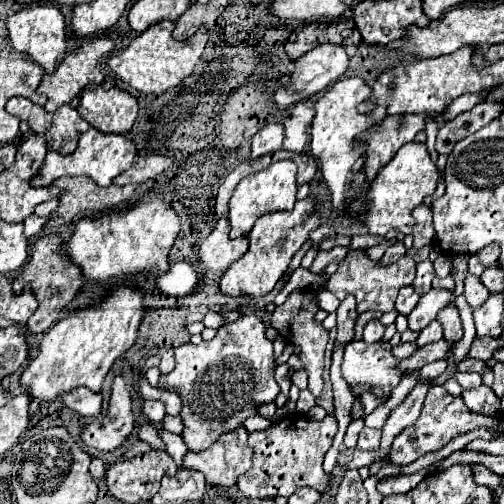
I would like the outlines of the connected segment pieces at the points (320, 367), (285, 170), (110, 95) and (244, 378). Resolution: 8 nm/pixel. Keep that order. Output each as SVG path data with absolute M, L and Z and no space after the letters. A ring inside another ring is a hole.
M310 287L304 289L294 289L288 299L274 309L272 313L272 327L292 345L298 345L302 349L302 363L308 373L308 389L314 393L314 397L320 395L322 391L322 371L324 371L324 349L328 343L328 331L314 319L318 311L318 299L316 293Z
M276 161L268 169L252 173L244 177L230 197L228 203L228 221L230 221L230 237L244 237L250 233L252 225L258 217L274 211L290 211L296 201L296 163L294 161Z
M84 89L80 95L80 105L76 107L80 117L84 117L94 129L102 133L124 135L132 129L138 117L138 101L122 89Z
M246 315L220 327L212 341L202 341L198 345L184 343L174 349L176 369L162 375L160 385L176 389L182 397L182 439L190 451L208 449L222 433L240 427L254 415L256 405L272 403L280 393L274 381L272 341L266 339L264 331L266 325L258 315Z

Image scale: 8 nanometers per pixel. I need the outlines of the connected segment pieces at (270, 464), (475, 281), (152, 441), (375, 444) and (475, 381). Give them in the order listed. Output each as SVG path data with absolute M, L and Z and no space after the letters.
M288 415L264 431L254 431L248 437L248 445L254 449L252 467L238 477L238 489L252 499L274 499L278 495L290 497L298 487L312 487L326 491L330 477L322 471L326 451L332 447L338 423L334 415L326 415L322 421Z
M466 273L464 279L464 297L470 303L472 309L478 309L480 303L484 303L484 297L488 297L488 289L480 283L480 279L476 275Z
M144 423L139 426L139 438L147 442L154 450L166 451L157 430L149 423Z
M364 427L360 431L360 437L358 437L358 445L360 449L378 449L380 447L380 429L370 429L370 427Z
M456 373L454 377L464 389L474 389L482 385L482 377L478 373Z

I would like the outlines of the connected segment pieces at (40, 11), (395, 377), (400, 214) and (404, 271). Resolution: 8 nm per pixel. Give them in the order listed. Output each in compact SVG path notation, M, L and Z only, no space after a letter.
M24 5L22 11L14 13L8 17L8 33L10 33L10 43L18 53L30 55L34 63L38 63L46 73L52 73L64 59L66 51L66 31L64 31L64 17L54 5Z
M352 341L344 349L342 361L342 375L346 383L368 383L372 385L374 395L390 395L390 391L400 383L402 373L396 369L398 359L390 353L390 343L372 343L366 345L364 341Z
M422 143L402 145L396 157L388 165L384 165L384 169L380 169L380 173L370 185L372 189L368 191L368 209L364 215L364 225L368 233L380 235L380 237L384 237L392 229L402 233L412 233L414 219L410 217L410 213L414 207L418 207L424 201L424 197L436 191L438 177L440 177L440 171L432 163L426 151L426 145Z
M350 249L348 255L340 261L340 267L338 271L328 279L326 283L326 289L332 291L340 301L346 297L346 295L354 295L356 297L356 303L358 303L358 313L364 313L368 309L374 309L374 311L392 311L394 309L394 301L396 301L396 295L400 291L400 287L406 287L406 285L412 285L416 277L416 263L412 257L404 255L400 261L396 263L390 263L390 265L382 265L380 261L372 261L364 249Z

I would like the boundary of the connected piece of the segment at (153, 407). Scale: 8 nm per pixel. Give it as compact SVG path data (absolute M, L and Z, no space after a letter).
M146 401L144 413L150 421L162 421L164 415L166 415L166 405L162 401Z

